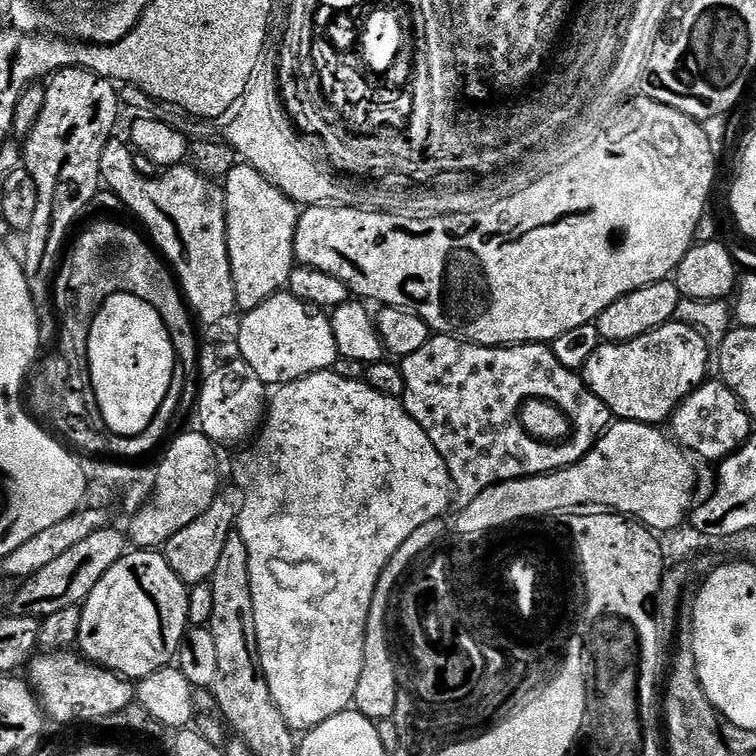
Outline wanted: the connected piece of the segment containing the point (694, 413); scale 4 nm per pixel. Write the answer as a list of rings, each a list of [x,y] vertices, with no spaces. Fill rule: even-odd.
[[[723,382],[715,383],[701,384],[676,407],[670,417],[670,432],[676,443],[689,453],[697,452],[704,460],[719,462],[732,452],[737,452],[748,441],[748,437],[754,432],[754,422],[728,385]]]

